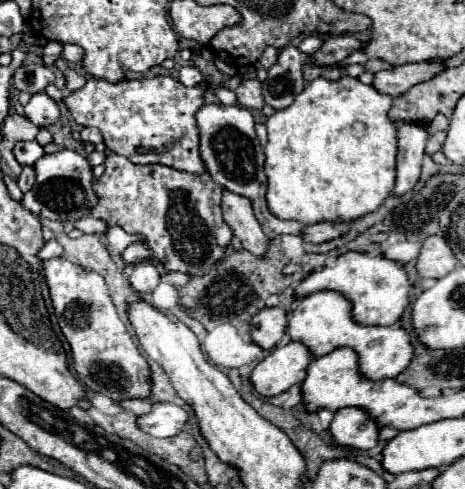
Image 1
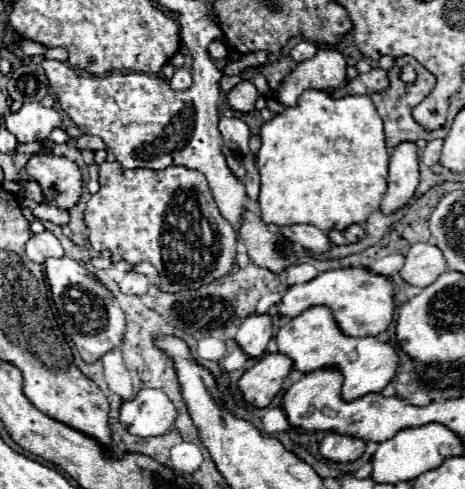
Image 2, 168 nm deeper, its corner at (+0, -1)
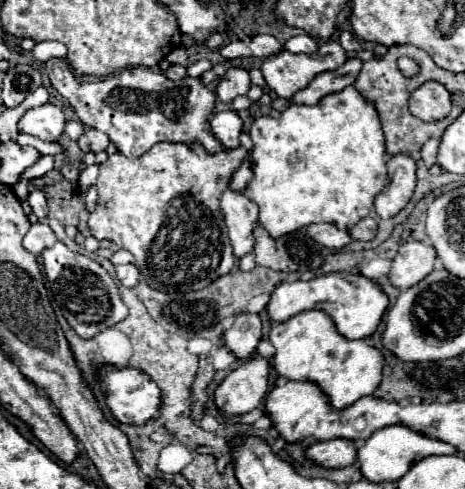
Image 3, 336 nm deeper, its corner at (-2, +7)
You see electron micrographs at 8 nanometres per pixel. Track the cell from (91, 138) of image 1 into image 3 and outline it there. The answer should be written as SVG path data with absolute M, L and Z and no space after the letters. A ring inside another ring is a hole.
M86 128L86 132L78 138L78 146L82 152L100 152L100 150L106 150L108 144L110 144L108 136L94 128Z

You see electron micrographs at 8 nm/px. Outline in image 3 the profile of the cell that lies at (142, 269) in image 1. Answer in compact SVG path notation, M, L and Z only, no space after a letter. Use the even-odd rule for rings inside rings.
M126 264L126 266L116 266L116 276L120 280L122 286L136 286L140 282L140 272L134 264Z

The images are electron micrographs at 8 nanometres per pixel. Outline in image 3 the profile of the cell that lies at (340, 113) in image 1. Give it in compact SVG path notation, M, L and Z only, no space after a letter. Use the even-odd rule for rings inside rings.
M354 86L342 92L324 96L318 104L290 104L278 118L260 116L250 128L254 148L250 150L254 178L248 182L244 194L260 208L260 224L272 238L290 234L314 222L330 222L336 228L348 230L358 220L366 218L374 208L374 198L386 186L386 148L378 112Z

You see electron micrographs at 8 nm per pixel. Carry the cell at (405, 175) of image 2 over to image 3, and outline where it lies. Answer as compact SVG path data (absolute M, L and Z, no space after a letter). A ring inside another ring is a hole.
M394 154L388 158L388 184L376 200L374 208L380 218L392 218L412 198L416 186L416 162L408 154Z

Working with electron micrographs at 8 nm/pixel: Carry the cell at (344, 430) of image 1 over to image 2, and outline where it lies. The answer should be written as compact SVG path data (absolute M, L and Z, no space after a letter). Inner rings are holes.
M328 432L326 438L320 442L320 454L330 462L354 462L362 456L364 448L364 440L340 436L334 432Z

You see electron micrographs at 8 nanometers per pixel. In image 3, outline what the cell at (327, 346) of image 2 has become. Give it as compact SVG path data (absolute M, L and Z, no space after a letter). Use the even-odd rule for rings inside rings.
M306 310L286 322L274 322L270 342L276 348L272 358L274 370L290 380L316 382L338 410L354 404L362 396L372 394L382 382L384 354L366 340L344 338L336 330L332 318L322 310Z

